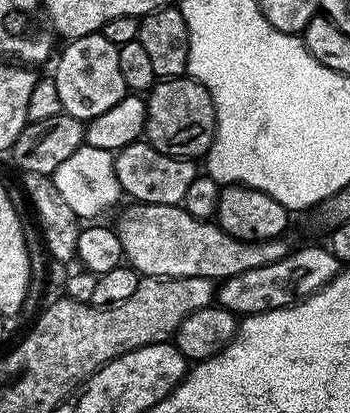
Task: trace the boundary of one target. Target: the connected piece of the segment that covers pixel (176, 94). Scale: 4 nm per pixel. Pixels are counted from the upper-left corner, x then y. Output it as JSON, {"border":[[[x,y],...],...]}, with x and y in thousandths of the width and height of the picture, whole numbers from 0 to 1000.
{"border":[[[546,184],[471,189],[420,220],[411,324],[423,351],[500,383],[551,387],[591,375],[617,327],[617,264],[594,215]]]}

